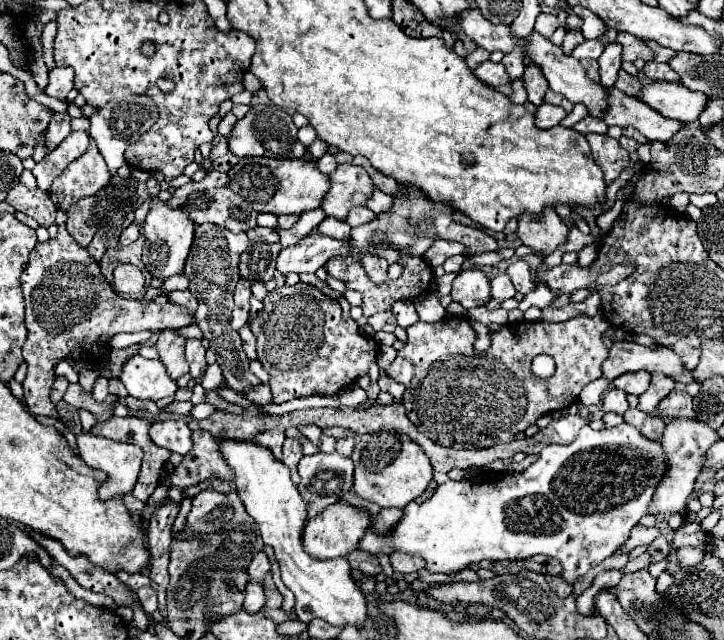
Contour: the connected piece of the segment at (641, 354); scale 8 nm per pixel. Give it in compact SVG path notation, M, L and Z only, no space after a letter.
M613 342L609 348L609 356L603 360L603 376L611 382L621 374L647 370L647 372L661 372L671 378L679 378L683 374L693 376L693 370L683 366L683 360L667 346L641 346L637 342Z

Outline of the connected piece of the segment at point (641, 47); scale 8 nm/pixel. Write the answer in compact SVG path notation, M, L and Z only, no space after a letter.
M619 32L617 42L623 46L623 62L635 62L637 58L653 58L653 52L643 44L643 40L627 32Z

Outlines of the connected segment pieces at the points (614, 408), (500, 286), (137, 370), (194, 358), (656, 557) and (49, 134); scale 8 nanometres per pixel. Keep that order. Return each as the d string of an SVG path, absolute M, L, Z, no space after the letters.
M609 390L603 398L603 410L605 412L617 412L617 414L625 414L629 410L629 402L627 402L627 394L623 390Z
M499 274L495 278L491 278L491 298L495 298L497 302L501 300L507 300L507 298L513 298L515 296L515 288L513 288L513 282L507 274Z
M139 354L123 364L119 380L127 388L129 396L153 402L169 398L177 390L177 382L167 376L159 360L147 360Z
M189 338L185 342L185 356L187 356L187 362L191 366L191 376L199 378L199 374L207 368L205 348L201 344L201 338Z
M665 536L655 538L655 540L649 544L649 548L647 548L647 554L651 556L651 562L659 562L659 560L667 558L669 552L671 552L671 548L669 548L669 542L665 540Z
M55 114L47 126L45 132L45 154L51 154L71 132L71 124L69 124L69 116L67 114Z

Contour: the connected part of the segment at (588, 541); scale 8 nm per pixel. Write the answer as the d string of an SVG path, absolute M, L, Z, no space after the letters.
M625 422L619 424L619 426L615 426L615 428L611 428L611 430L593 430L589 426L583 426L581 434L571 444L549 444L547 448L543 448L539 460L535 464L531 464L525 472L513 472L513 474L499 472L499 478L495 478L495 474L485 474L485 476L467 478L467 480L461 480L461 482L449 480L449 482L437 486L435 494L429 500L425 500L421 504L419 502L409 502L403 508L401 520L391 528L391 532L379 534L375 530L367 530L365 536L363 536L363 540L359 542L359 550L369 552L373 556L391 556L393 552L417 554L417 556L421 556L427 562L427 570L431 570L431 572L445 572L445 574L463 570L469 564L481 562L481 560L525 560L525 558L531 558L535 554L543 554L543 556L559 560L561 566L563 566L563 574L561 576L569 584L573 584L577 578L581 578L583 574L587 574L587 570L591 570L593 566L597 566L605 558L609 558L617 550L617 546L621 546L629 538L631 528L639 522L641 516L647 514L647 504L649 504L649 500L651 500L651 496L655 492L655 486L657 486L659 478L663 476L663 470L665 470L665 458L663 458L661 444L643 438L639 434L639 430L635 430L633 426L627 426Z

